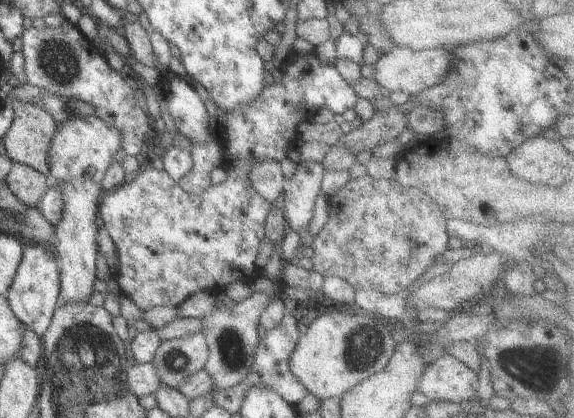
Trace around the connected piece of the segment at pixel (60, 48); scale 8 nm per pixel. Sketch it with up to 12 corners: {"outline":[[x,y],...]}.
{"outline":[[69,21],[23,28],[25,82],[89,104],[138,155],[151,121],[128,75]]}

